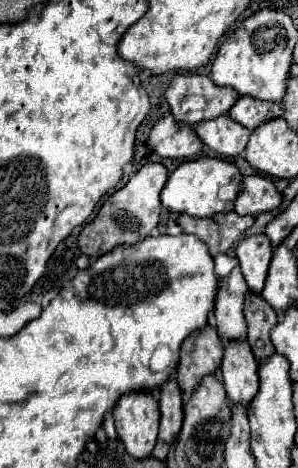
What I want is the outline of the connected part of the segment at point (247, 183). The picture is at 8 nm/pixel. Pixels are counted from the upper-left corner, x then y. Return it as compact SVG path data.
M252 174L242 180L242 190L236 200L236 212L240 216L256 216L260 212L272 212L282 204L282 194L276 190L272 180Z

